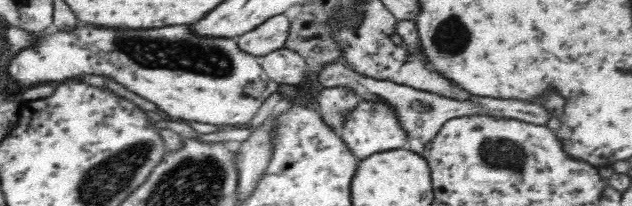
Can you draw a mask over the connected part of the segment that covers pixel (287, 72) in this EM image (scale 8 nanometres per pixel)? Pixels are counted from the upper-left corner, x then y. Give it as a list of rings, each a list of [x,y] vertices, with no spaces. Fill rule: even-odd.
[[[286,47],[266,55],[258,55],[257,60],[268,77],[277,84],[287,83],[297,87],[307,79],[306,60],[299,53]]]

